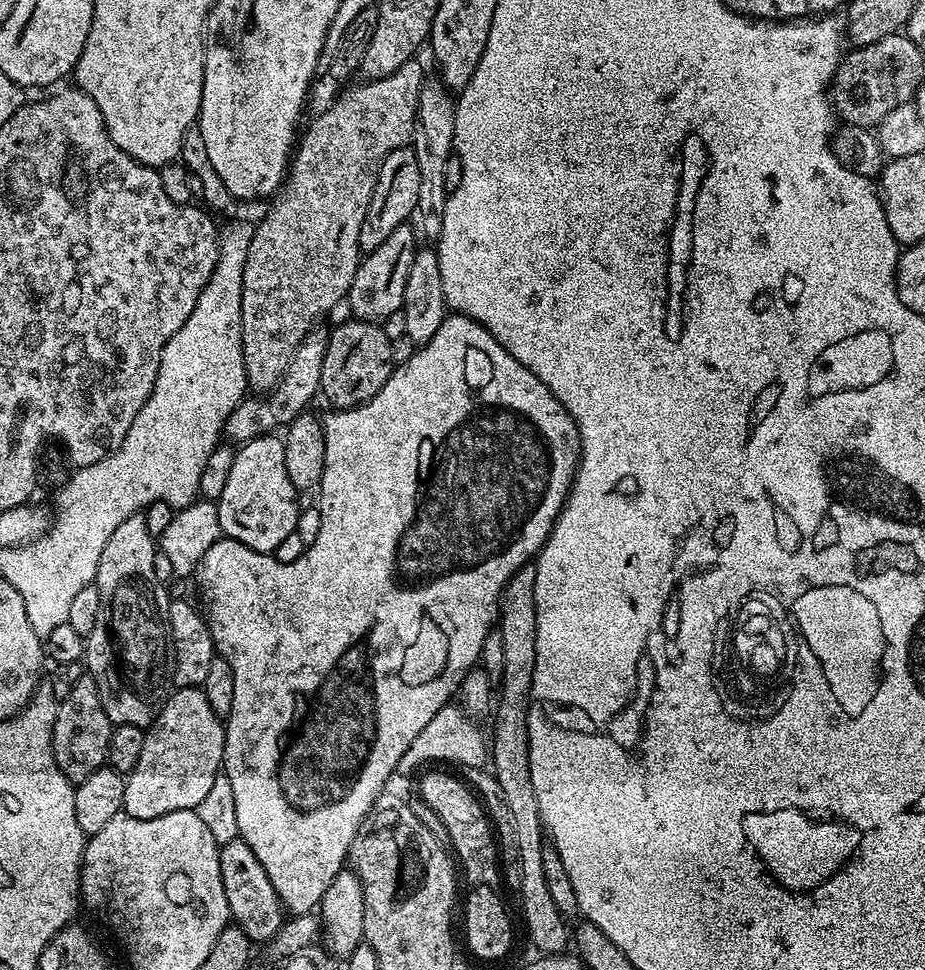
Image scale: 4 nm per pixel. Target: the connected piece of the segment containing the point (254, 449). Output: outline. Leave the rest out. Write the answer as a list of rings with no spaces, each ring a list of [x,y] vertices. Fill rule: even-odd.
[[[269,434],[239,445],[230,478],[216,504],[220,531],[229,540],[242,542],[250,550],[265,554],[275,553],[279,544],[296,530],[302,504],[296,501],[298,490],[286,474],[284,442],[279,435]]]

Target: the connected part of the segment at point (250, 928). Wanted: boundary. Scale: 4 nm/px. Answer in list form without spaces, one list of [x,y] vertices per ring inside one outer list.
[[[239,838],[219,845],[219,850],[222,890],[226,890],[229,917],[234,921],[235,927],[245,932],[249,941],[271,942],[286,921],[286,909],[266,870],[262,870],[262,862],[254,858],[254,850],[250,850],[248,843]]]

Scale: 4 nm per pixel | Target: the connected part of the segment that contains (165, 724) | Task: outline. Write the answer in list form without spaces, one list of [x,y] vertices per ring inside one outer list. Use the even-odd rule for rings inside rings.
[[[203,687],[176,688],[160,706],[160,712],[144,733],[141,756],[132,771],[127,773],[124,785],[123,812],[139,820],[162,818],[162,814],[174,814],[174,810],[195,809],[210,791],[224,762],[224,730],[221,717],[210,710]]]

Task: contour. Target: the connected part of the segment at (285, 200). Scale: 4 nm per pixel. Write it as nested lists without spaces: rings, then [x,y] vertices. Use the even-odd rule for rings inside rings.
[[[419,59],[407,60],[394,74],[386,78],[377,80],[364,80],[356,84],[353,88],[348,88],[308,129],[303,129],[302,135],[298,140],[298,147],[290,160],[288,175],[284,177],[284,183],[278,195],[271,201],[268,213],[261,218],[260,224],[255,225],[256,233],[254,238],[250,238],[250,250],[246,250],[246,262],[244,263],[244,273],[242,274],[242,322],[240,323],[240,333],[242,334],[242,358],[244,359],[244,369],[248,379],[248,387],[253,393],[267,394],[275,388],[276,384],[286,374],[294,354],[298,350],[308,333],[321,323],[320,319],[335,306],[336,303],[343,301],[348,295],[350,286],[354,282],[354,274],[358,270],[362,259],[360,243],[358,242],[358,230],[362,230],[365,224],[366,210],[370,206],[370,198],[374,194],[376,185],[376,175],[390,150],[407,148],[411,145],[418,132],[416,123],[416,103],[420,97],[420,91],[424,89],[426,77],[424,68],[419,64]]]

